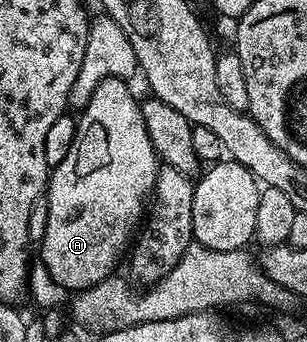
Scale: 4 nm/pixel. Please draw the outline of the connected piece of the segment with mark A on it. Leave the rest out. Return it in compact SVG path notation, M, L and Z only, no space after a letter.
M107 78L91 94L91 102L80 109L81 121L77 133L61 161L56 161L47 185L45 204L45 233L41 236L40 263L47 266L51 278L68 290L95 286L114 275L117 263L126 255L139 225L147 212L147 201L157 187L159 161L151 146L147 126L143 122L138 97L133 97L130 85L124 80Z

